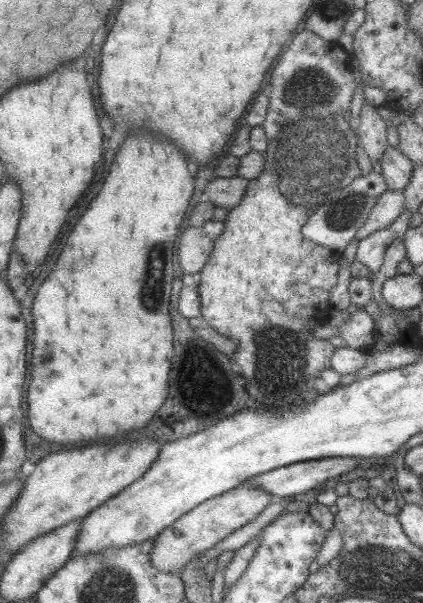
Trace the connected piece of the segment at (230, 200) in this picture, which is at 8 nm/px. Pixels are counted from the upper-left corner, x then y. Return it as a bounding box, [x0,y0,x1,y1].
[203,177,248,210]

